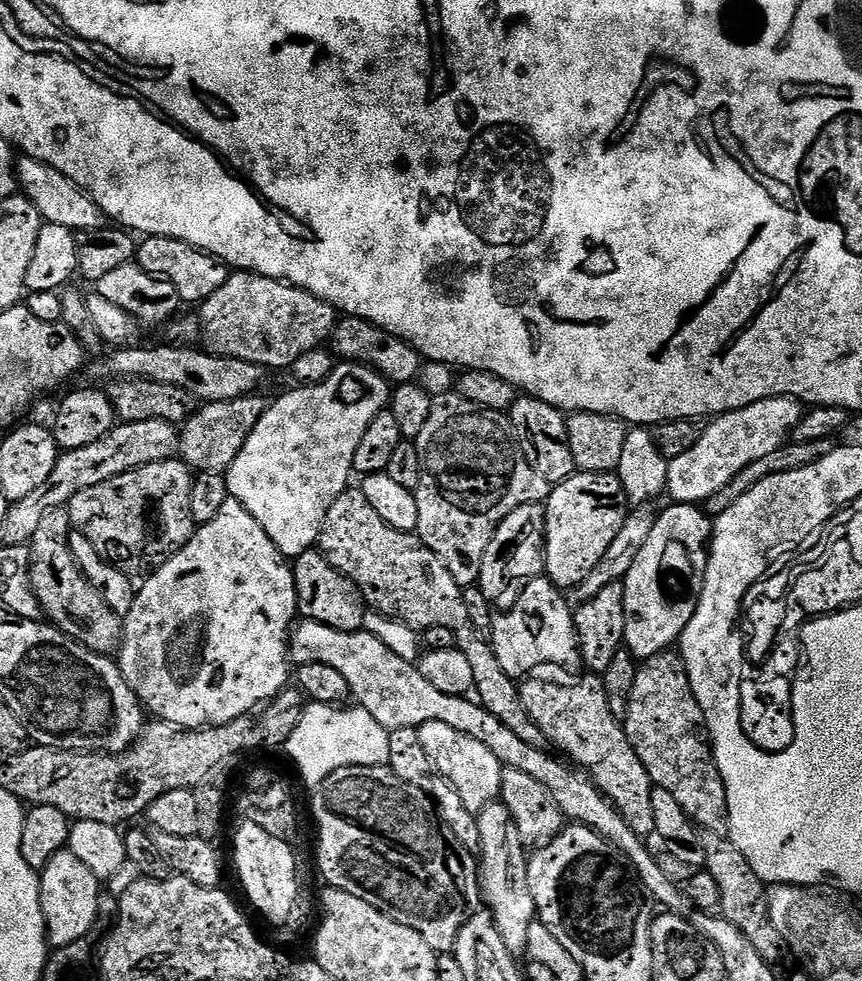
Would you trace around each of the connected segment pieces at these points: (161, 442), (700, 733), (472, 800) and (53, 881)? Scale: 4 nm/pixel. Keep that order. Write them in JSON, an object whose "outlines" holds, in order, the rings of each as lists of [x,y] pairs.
{"outlines":[[[[165,420],[129,424],[120,422],[98,442],[90,442],[90,446],[82,446],[69,452],[61,451],[48,481],[38,490],[34,490],[34,494],[15,501],[9,507],[6,522],[2,526],[3,543],[8,546],[27,545],[34,538],[34,530],[38,530],[42,518],[46,518],[50,510],[65,507],[70,498],[74,498],[74,494],[90,490],[90,486],[98,486],[98,482],[110,482],[110,478],[118,478],[118,474],[173,459],[180,451],[180,433],[181,429],[177,425]]],[[[675,651],[661,652],[637,667],[634,690],[628,695],[628,709],[622,723],[630,746],[634,746],[634,754],[646,766],[653,785],[667,790],[678,806],[686,810],[692,823],[703,831],[727,833],[726,786],[712,757],[702,706],[694,698],[684,661]]],[[[426,722],[418,731],[422,738],[422,750],[426,750],[426,758],[430,758],[436,774],[452,787],[458,798],[462,798],[468,812],[478,814],[499,797],[504,768],[498,758],[486,750],[486,746],[442,722]]],[[[62,851],[58,854],[54,854],[54,858],[50,858],[50,862],[47,866],[39,873],[40,877],[40,897],[42,898],[42,914],[44,915],[44,921],[46,922],[46,930],[48,931],[48,943],[53,949],[59,948],[71,948],[72,945],[81,943],[85,938],[84,935],[91,930],[92,927],[97,927],[98,921],[96,915],[98,914],[98,902],[102,895],[102,881],[100,881],[91,870],[87,869],[82,862],[78,862],[78,858],[74,858],[74,854],[70,851]]]]}

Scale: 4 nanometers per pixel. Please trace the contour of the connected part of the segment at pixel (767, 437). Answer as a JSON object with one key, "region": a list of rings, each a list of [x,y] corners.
{"region":[[[771,396],[762,402],[754,402],[715,417],[691,450],[669,460],[667,495],[672,495],[671,499],[677,504],[703,505],[704,501],[718,494],[718,490],[738,478],[738,474],[742,474],[750,462],[758,462],[758,458],[789,443],[804,419],[805,411],[805,405],[793,396]]]}

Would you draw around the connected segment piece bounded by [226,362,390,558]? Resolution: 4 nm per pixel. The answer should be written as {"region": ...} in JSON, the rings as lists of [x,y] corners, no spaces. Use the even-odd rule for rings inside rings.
{"region":[[[340,362],[322,383],[296,386],[293,392],[265,407],[258,426],[246,438],[246,446],[242,446],[238,458],[234,458],[227,470],[228,494],[246,506],[281,556],[295,558],[317,547],[330,506],[350,487],[348,479],[354,476],[354,454],[362,442],[362,434],[366,434],[370,422],[389,404],[390,384],[382,373],[364,364]]]}

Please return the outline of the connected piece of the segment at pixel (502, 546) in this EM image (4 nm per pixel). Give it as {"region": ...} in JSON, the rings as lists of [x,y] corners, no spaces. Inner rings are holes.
{"region":[[[544,504],[518,506],[498,526],[490,546],[486,546],[486,558],[482,558],[482,570],[478,586],[489,604],[507,610],[512,607],[529,580],[535,580],[544,572]]]}

